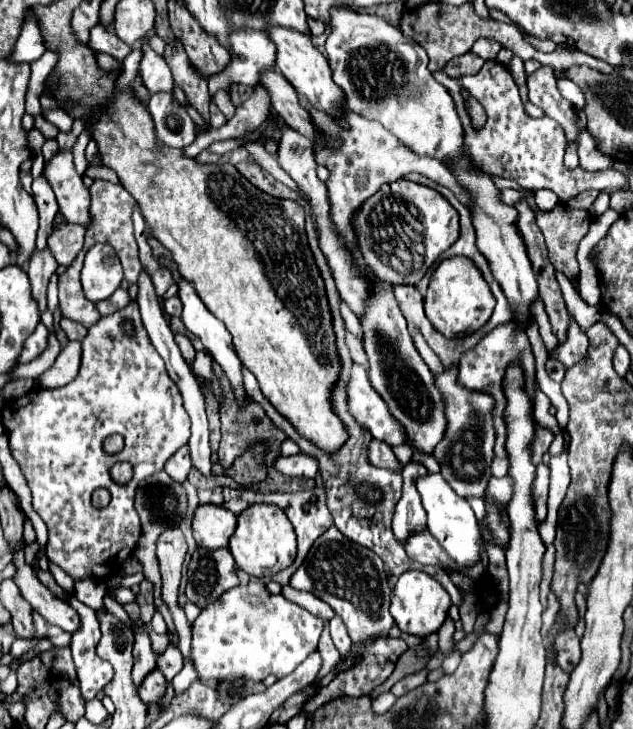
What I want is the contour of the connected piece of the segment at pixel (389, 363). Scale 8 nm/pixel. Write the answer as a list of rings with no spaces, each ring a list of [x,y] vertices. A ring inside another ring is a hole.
[[[369,275],[373,281],[373,297],[369,299],[367,313],[361,321],[363,325],[363,347],[369,357],[371,369],[369,379],[375,391],[385,399],[391,413],[405,425],[407,435],[411,439],[411,445],[423,453],[431,455],[433,447],[445,437],[445,399],[441,391],[435,387],[435,375],[429,371],[421,355],[417,353],[411,335],[407,331],[407,323],[397,307],[397,301],[391,293],[391,289],[377,281],[373,275]]]

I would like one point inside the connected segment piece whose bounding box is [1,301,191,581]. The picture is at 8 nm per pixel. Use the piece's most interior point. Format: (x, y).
(122, 387)

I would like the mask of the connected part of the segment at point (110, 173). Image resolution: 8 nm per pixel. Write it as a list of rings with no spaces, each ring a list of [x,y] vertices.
[[[89,165],[87,167],[87,171],[85,171],[85,175],[89,175],[91,179],[105,179],[105,181],[109,181],[109,183],[119,183],[119,177],[117,177],[117,173],[113,171],[113,169],[109,169],[109,167],[93,167],[93,165]]]

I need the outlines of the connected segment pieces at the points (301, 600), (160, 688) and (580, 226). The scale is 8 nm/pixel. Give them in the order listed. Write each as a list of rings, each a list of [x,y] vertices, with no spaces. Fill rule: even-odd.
[[[285,585],[281,593],[283,593],[289,601],[293,601],[293,603],[301,605],[301,607],[303,607],[303,609],[307,609],[309,613],[313,613],[313,615],[321,617],[323,621],[329,621],[329,619],[335,615],[335,613],[333,613],[333,609],[331,609],[329,605],[325,605],[321,599],[317,599],[313,593],[297,591],[297,589],[293,589],[291,585]]]
[[[155,669],[141,683],[139,697],[145,705],[159,705],[165,699],[165,691],[167,691],[167,679],[159,669]]]
[[[529,191],[525,195],[525,201],[529,201],[529,207],[533,207],[535,211],[535,219],[537,219],[537,227],[541,229],[543,237],[545,237],[545,243],[547,243],[547,249],[549,249],[549,259],[553,263],[553,267],[557,271],[563,271],[571,281],[579,275],[579,263],[577,263],[577,245],[579,241],[587,235],[589,231],[589,225],[591,225],[591,219],[593,215],[589,211],[581,211],[581,209],[571,209],[569,205],[565,203],[557,203],[551,211],[541,211],[535,203],[535,195],[533,191]]]

